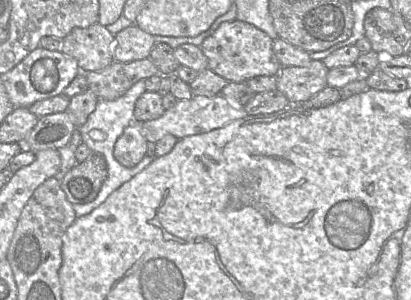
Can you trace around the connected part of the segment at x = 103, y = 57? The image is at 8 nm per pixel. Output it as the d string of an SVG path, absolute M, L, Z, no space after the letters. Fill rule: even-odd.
M98 22L89 27L77 27L62 39L62 52L76 60L81 72L99 71L114 61L114 37L115 35L109 32L106 26Z

